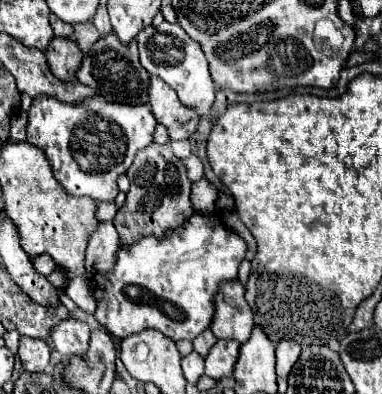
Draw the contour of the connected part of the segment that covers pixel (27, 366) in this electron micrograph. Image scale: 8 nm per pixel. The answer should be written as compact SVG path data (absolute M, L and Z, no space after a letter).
M21 338L19 340L19 358L21 358L23 370L27 370L27 372L41 372L49 364L51 348L47 346L45 340Z

